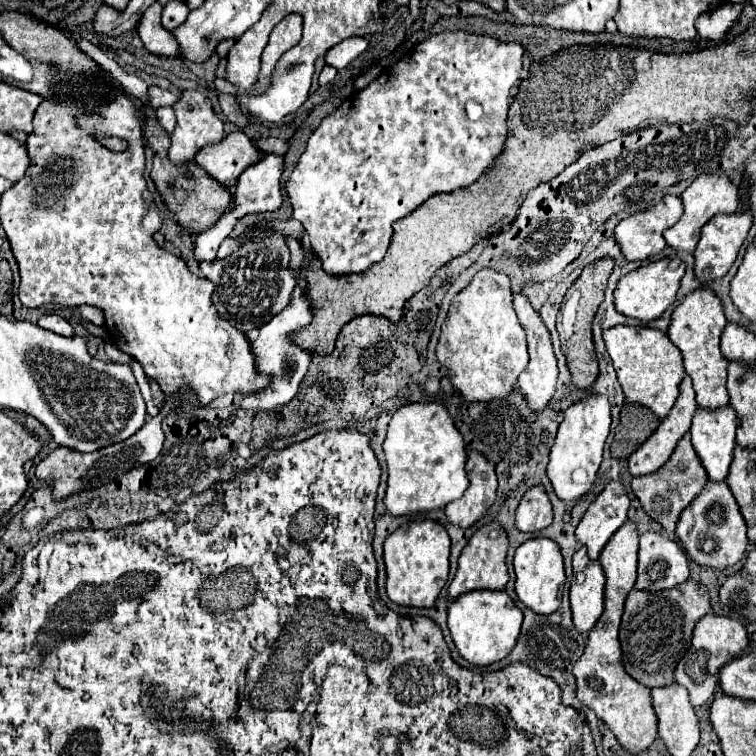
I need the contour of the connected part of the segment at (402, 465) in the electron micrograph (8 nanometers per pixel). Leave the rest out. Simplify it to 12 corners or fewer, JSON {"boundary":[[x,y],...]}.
{"boundary":[[407,403],[383,449],[391,515],[443,509],[469,487],[441,403]]}

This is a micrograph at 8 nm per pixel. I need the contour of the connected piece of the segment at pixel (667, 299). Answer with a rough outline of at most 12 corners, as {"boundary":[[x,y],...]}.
{"boundary":[[665,257],[623,275],[619,313],[649,323],[673,305],[685,263]]}

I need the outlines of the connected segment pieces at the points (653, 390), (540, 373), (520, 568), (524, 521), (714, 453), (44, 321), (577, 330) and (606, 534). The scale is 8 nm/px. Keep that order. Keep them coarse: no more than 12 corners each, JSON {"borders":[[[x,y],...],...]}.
{"borders":[[[615,325],[603,341],[625,399],[663,419],[685,377],[663,331]],[[521,291],[513,307],[527,333],[519,387],[533,411],[555,393],[557,359],[541,315]],[[547,537],[515,551],[515,591],[535,613],[559,609],[563,555]],[[543,485],[517,507],[517,529],[537,533],[553,521]],[[697,407],[693,447],[711,481],[729,473],[737,413]],[[43,315],[37,325],[57,335],[75,335],[69,321]],[[589,263],[557,313],[561,351],[579,389],[599,375],[591,323],[613,271]],[[609,481],[575,535],[593,561],[627,521],[629,497]]]}

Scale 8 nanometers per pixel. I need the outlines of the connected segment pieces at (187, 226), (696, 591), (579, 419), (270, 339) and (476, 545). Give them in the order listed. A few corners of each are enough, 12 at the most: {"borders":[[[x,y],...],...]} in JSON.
{"borders":[[[147,89],[143,135],[149,177],[189,233],[205,231],[233,205],[199,165],[167,157],[167,133],[153,113],[179,93]],[[693,579],[633,587],[619,629],[625,671],[673,683],[709,611]],[[605,395],[567,407],[547,475],[559,499],[591,489],[611,425]],[[305,291],[259,329],[255,367],[271,383],[235,395],[243,409],[275,411],[295,397],[311,355],[291,333],[313,319]],[[479,527],[459,555],[449,599],[509,581],[507,531]]]}

